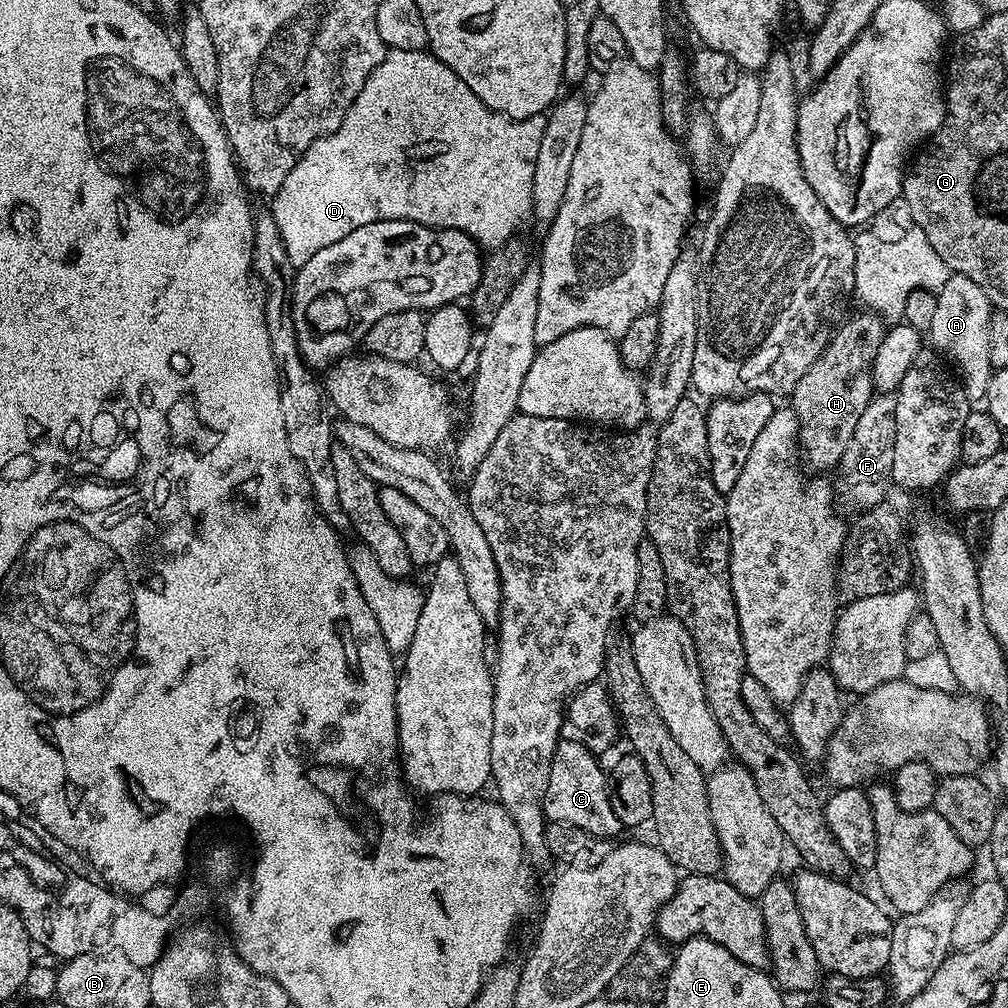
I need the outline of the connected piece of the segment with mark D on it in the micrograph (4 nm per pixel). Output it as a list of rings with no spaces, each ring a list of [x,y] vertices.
[[[414,50],[385,51],[384,60],[373,70],[370,78],[366,78],[366,86],[362,86],[362,90],[358,94],[358,98],[354,98],[350,110],[346,110],[346,118],[342,118],[342,126],[338,126],[338,130],[334,130],[334,134],[315,140],[304,151],[302,158],[294,166],[294,170],[290,170],[290,174],[286,174],[286,182],[282,182],[282,186],[276,191],[276,195],[271,197],[270,204],[272,205],[270,205],[270,211],[274,222],[278,222],[278,234],[282,234],[282,246],[286,246],[286,255],[289,256],[293,269],[298,269],[306,262],[310,262],[310,258],[314,258],[314,254],[318,254],[318,250],[322,250],[322,246],[330,246],[330,242],[338,242],[338,238],[346,238],[346,234],[350,234],[350,230],[358,230],[358,226],[366,226],[370,222],[378,222],[379,220],[413,220],[427,228],[456,228],[460,232],[467,232],[473,240],[479,242],[485,249],[495,250],[501,248],[506,239],[504,228],[506,230],[511,229],[513,222],[516,220],[516,187],[512,187],[511,190],[500,188],[500,180],[492,180],[492,115],[495,113],[493,108],[487,108],[485,104],[481,104],[480,99],[472,95],[470,86],[466,86],[466,82],[462,82],[462,78],[458,78],[458,74],[454,74],[454,70],[450,70],[450,66],[443,64],[431,52],[427,50],[422,52],[415,52]]]

